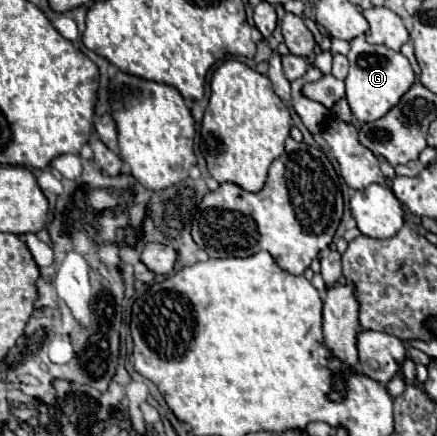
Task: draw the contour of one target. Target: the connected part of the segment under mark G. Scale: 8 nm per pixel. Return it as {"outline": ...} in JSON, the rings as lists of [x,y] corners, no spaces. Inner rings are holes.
{"outline":[[[354,37],[354,41],[350,41],[348,61],[350,73],[344,79],[346,99],[354,117],[362,123],[376,121],[386,115],[414,83],[414,71],[410,67],[410,61],[400,51],[386,49],[384,45],[370,45],[364,37]]]}

